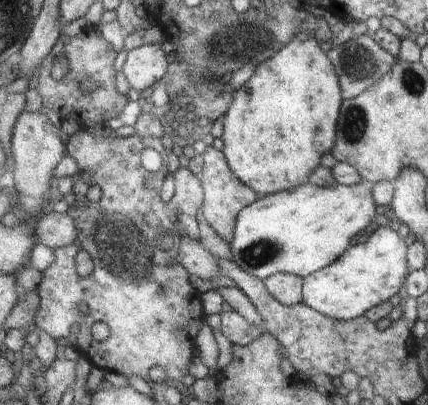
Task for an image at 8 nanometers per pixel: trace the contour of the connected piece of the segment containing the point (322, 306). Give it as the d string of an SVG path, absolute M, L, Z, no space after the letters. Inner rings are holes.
M382 220L331 265L325 266L304 278L303 303L308 304L315 311L321 312L321 315L330 318L346 320L359 318L368 309L379 304L385 304L385 301L391 301L391 297L399 293L401 285L405 283L405 275L407 275L407 259L405 257L407 257L405 241L401 239L401 235L397 231L391 229L390 223Z

